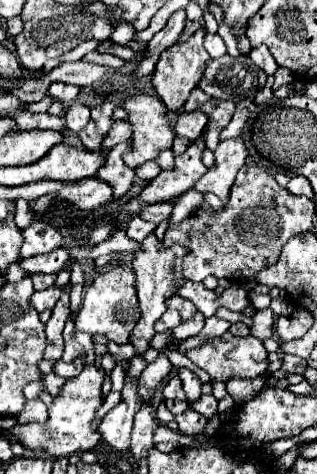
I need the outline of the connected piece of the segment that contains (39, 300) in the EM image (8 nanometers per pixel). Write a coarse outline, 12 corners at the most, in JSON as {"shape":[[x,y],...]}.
{"shape":[[73,284],[53,286],[33,294],[33,308],[53,308],[61,292],[71,292]]}

